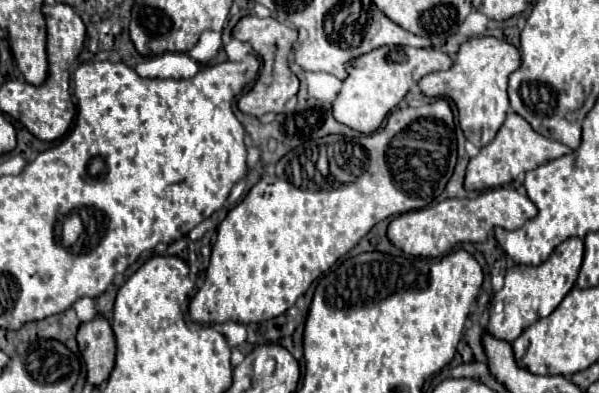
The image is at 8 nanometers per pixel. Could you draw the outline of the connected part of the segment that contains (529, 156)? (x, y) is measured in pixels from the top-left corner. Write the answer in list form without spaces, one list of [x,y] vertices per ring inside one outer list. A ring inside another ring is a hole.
[[[509,112],[503,126],[501,126],[501,130],[497,132],[495,140],[491,144],[483,146],[481,152],[475,158],[469,160],[467,176],[465,176],[465,188],[467,190],[489,190],[489,188],[509,184],[521,172],[535,170],[537,166],[541,166],[541,164],[545,164],[549,160],[561,158],[565,154],[571,154],[571,152],[573,150],[567,148],[565,144],[561,144],[557,140],[551,140],[551,138],[545,138],[539,132],[535,132],[531,128],[531,124],[525,118],[521,118],[519,114]]]

